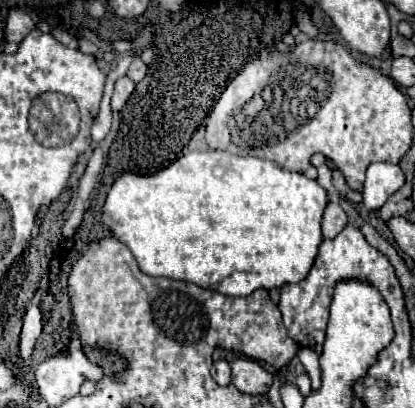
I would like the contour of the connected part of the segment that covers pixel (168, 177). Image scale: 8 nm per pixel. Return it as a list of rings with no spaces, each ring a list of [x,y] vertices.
[[[199,128],[196,131],[192,137],[202,138],[202,150],[191,151],[186,146],[182,150],[180,158],[176,158],[176,162],[168,164],[164,170],[158,170],[156,174],[136,174],[134,170],[124,170],[108,190],[106,202],[102,206],[102,224],[108,226],[108,230],[112,232],[112,236],[116,240],[124,242],[132,250],[140,270],[148,276],[166,276],[166,278],[184,280],[184,282],[188,280],[200,288],[210,288],[210,290],[216,290],[220,294],[228,294],[228,296],[248,296],[258,288],[270,290],[270,288],[280,288],[282,284],[288,284],[288,282],[300,282],[308,274],[308,270],[312,268],[318,246],[322,242],[320,222],[322,222],[322,212],[328,204],[326,190],[316,180],[310,180],[300,172],[290,172],[286,168],[280,168],[272,160],[262,160],[262,158],[254,158],[254,156],[242,158],[242,156],[236,156],[230,152],[210,150],[204,138],[204,128]]]

